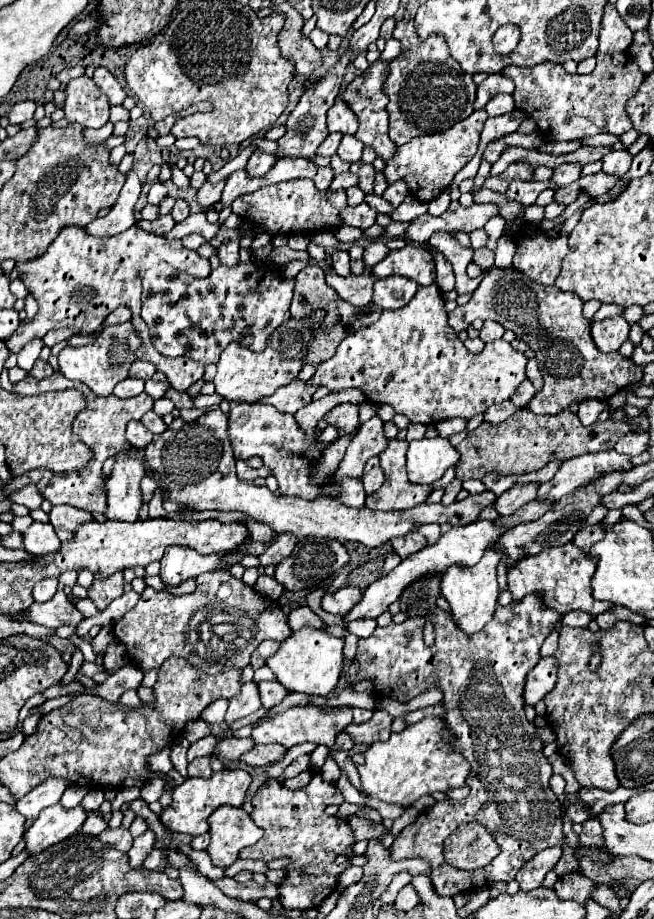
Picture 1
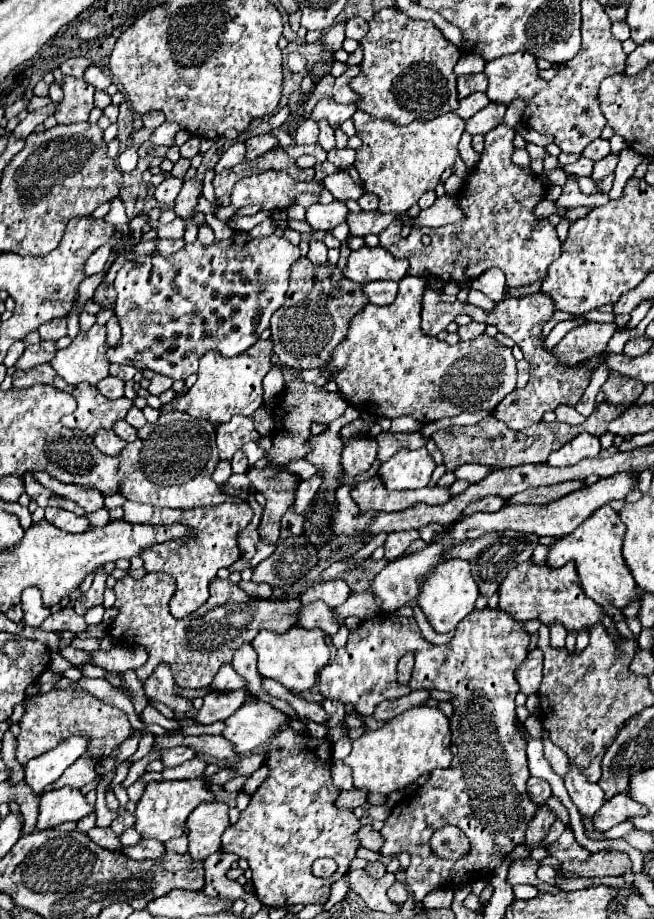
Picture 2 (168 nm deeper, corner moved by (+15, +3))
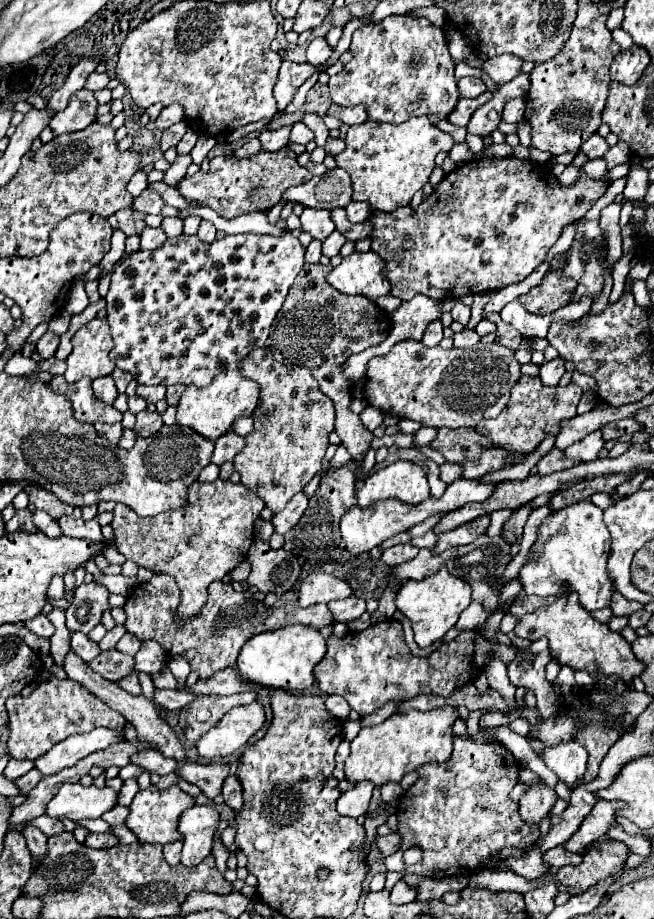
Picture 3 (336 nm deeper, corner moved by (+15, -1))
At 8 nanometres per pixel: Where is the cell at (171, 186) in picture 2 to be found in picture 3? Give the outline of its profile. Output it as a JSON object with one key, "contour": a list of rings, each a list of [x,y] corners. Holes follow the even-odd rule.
{"contour":[[[146,188],[138,198],[134,198],[132,210],[140,210],[144,214],[160,214],[164,208],[164,200],[160,198],[160,194],[154,188]]]}

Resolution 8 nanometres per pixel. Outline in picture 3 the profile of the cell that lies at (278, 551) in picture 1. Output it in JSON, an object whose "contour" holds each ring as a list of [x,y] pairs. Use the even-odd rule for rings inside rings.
{"contour":[[[268,348],[248,354],[242,360],[242,372],[260,384],[264,404],[254,410],[254,432],[246,436],[246,448],[234,458],[234,468],[240,472],[242,484],[256,492],[272,514],[278,514],[320,472],[336,412],[308,368],[280,364]]]}

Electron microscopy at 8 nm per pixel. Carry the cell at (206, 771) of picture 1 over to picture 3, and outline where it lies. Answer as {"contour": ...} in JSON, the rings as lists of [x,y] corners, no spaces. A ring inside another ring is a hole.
{"contour":[[[184,762],[176,774],[198,786],[208,798],[216,798],[222,790],[222,782],[228,776],[228,766],[220,764],[220,762],[212,762],[212,764],[196,764],[196,762]]]}

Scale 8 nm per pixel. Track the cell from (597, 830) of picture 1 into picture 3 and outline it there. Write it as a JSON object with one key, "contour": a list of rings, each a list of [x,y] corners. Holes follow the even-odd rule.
{"contour":[[[556,846],[556,848],[550,848],[544,852],[542,856],[554,870],[562,868],[562,866],[568,866],[568,864],[580,864],[582,862],[582,854],[572,854],[568,852],[564,846]]]}

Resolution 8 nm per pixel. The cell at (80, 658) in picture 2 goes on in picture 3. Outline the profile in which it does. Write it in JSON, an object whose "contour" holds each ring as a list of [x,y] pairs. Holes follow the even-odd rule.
{"contour":[[[112,648],[108,652],[102,652],[92,662],[88,662],[88,666],[94,672],[98,672],[102,678],[106,678],[110,682],[118,682],[120,678],[124,678],[124,676],[134,672],[134,668],[132,668],[134,666],[134,658]]]}

